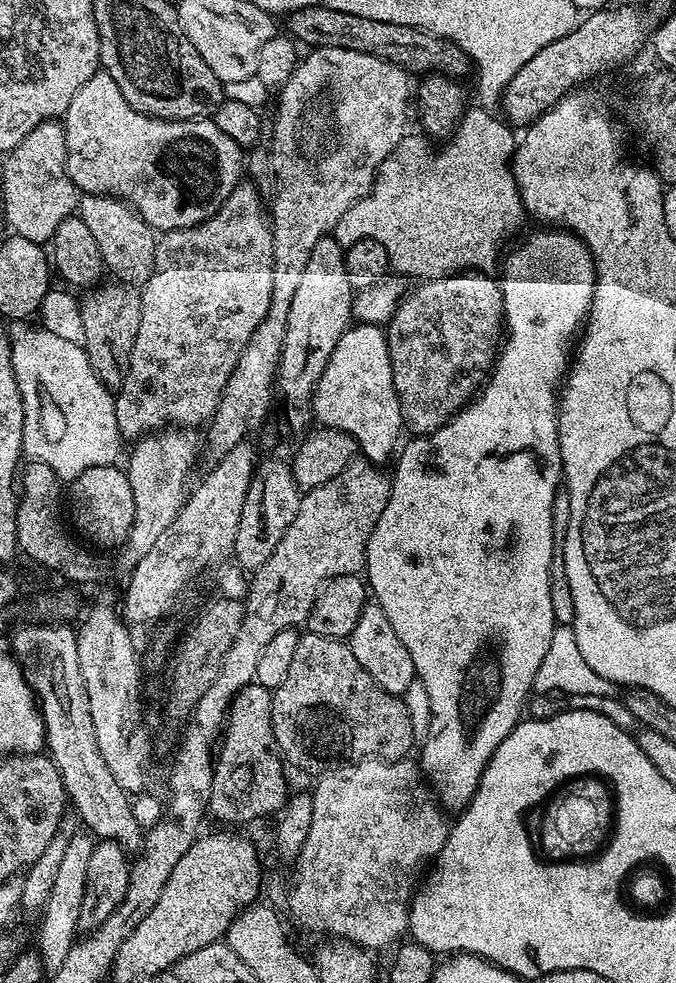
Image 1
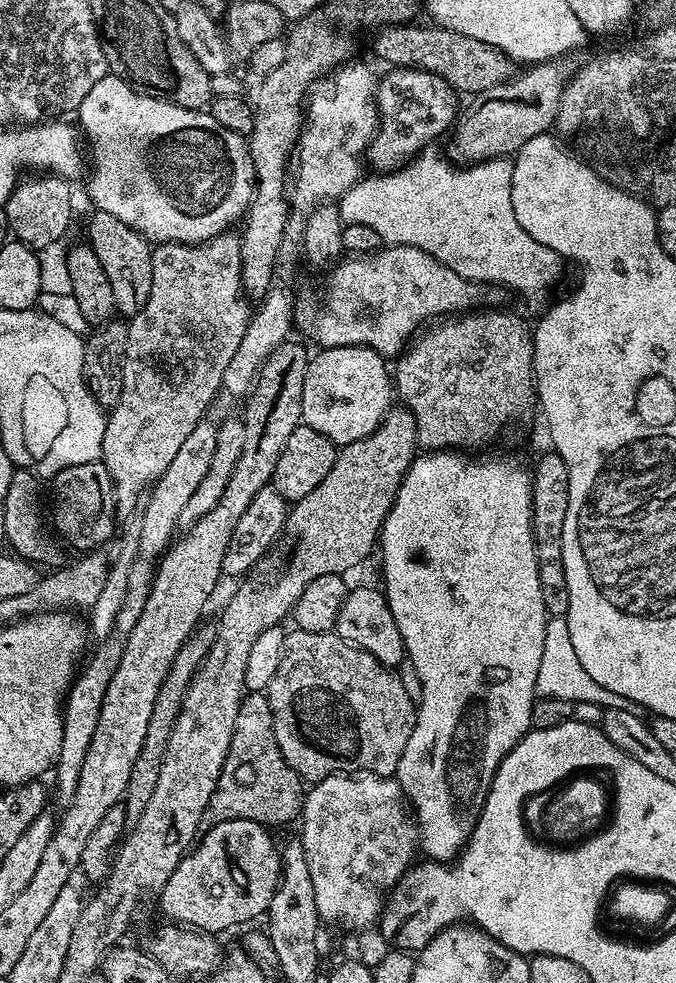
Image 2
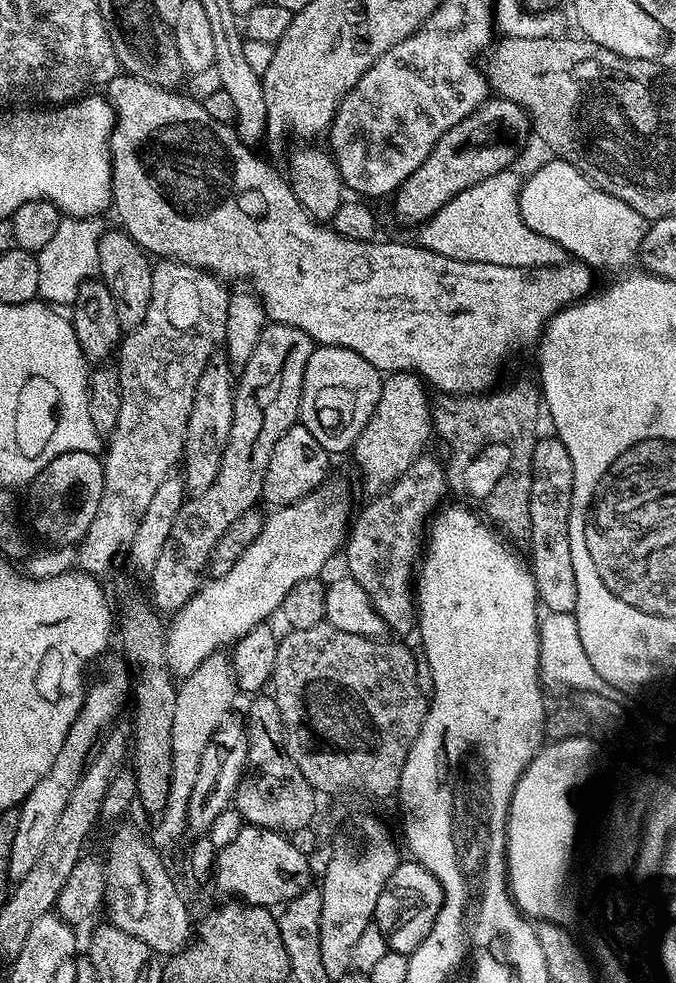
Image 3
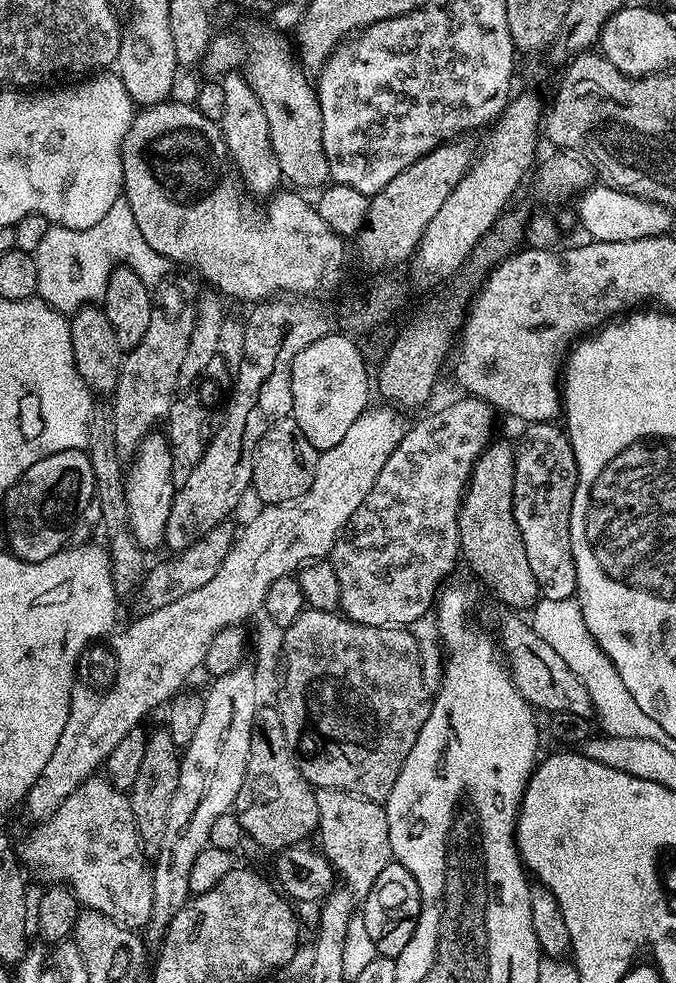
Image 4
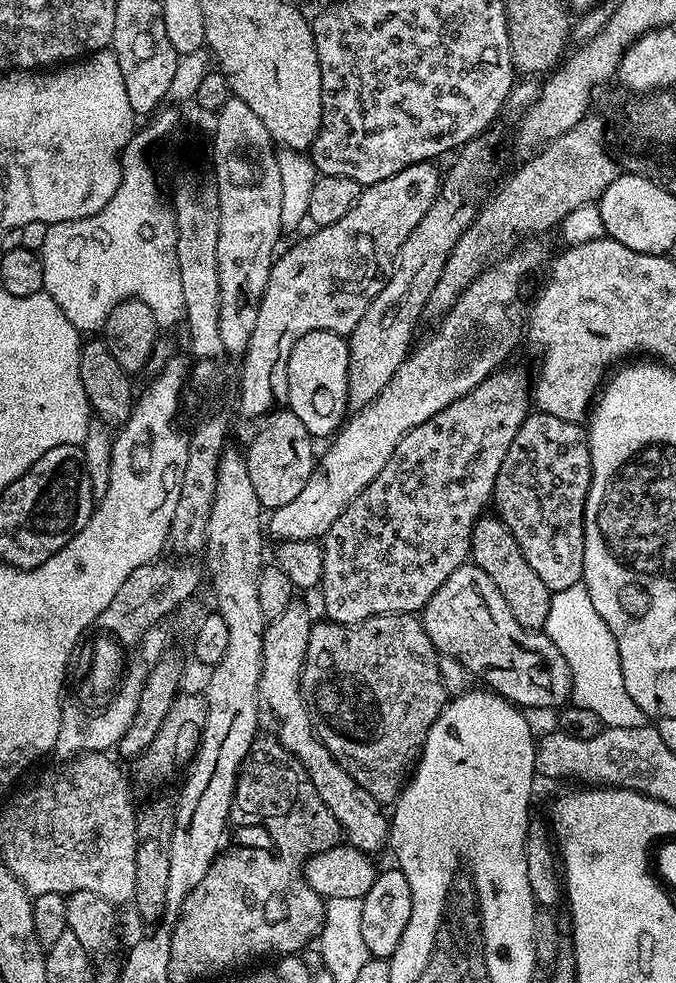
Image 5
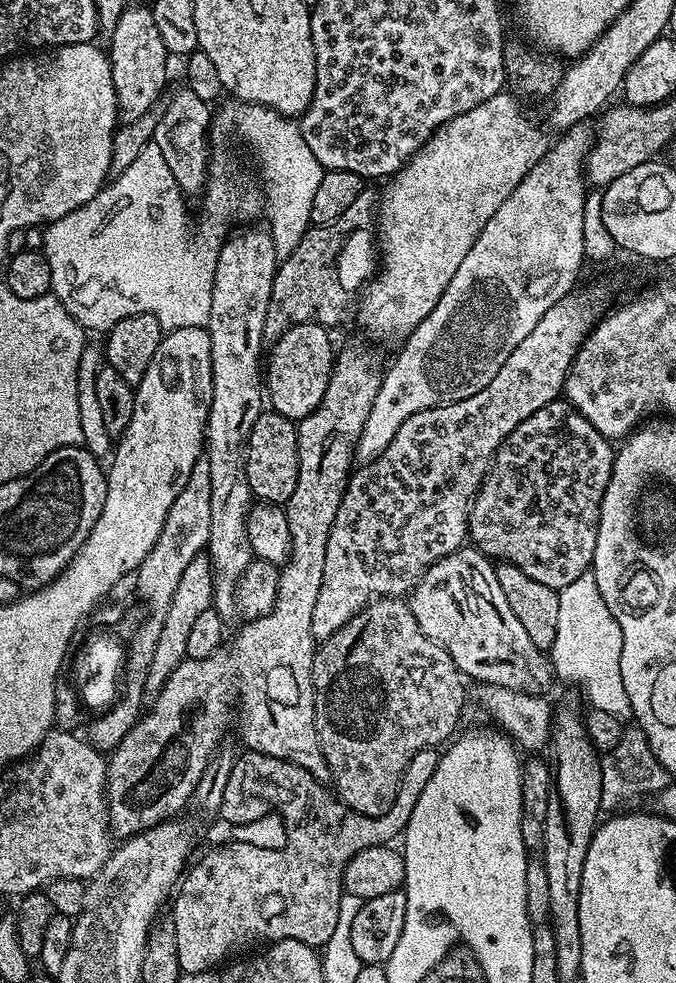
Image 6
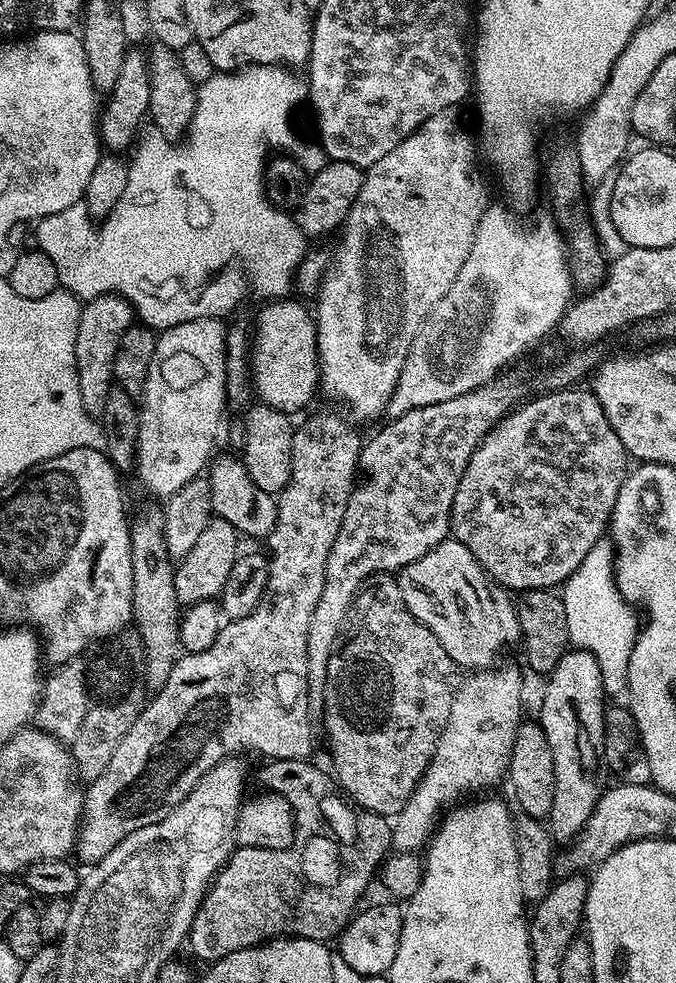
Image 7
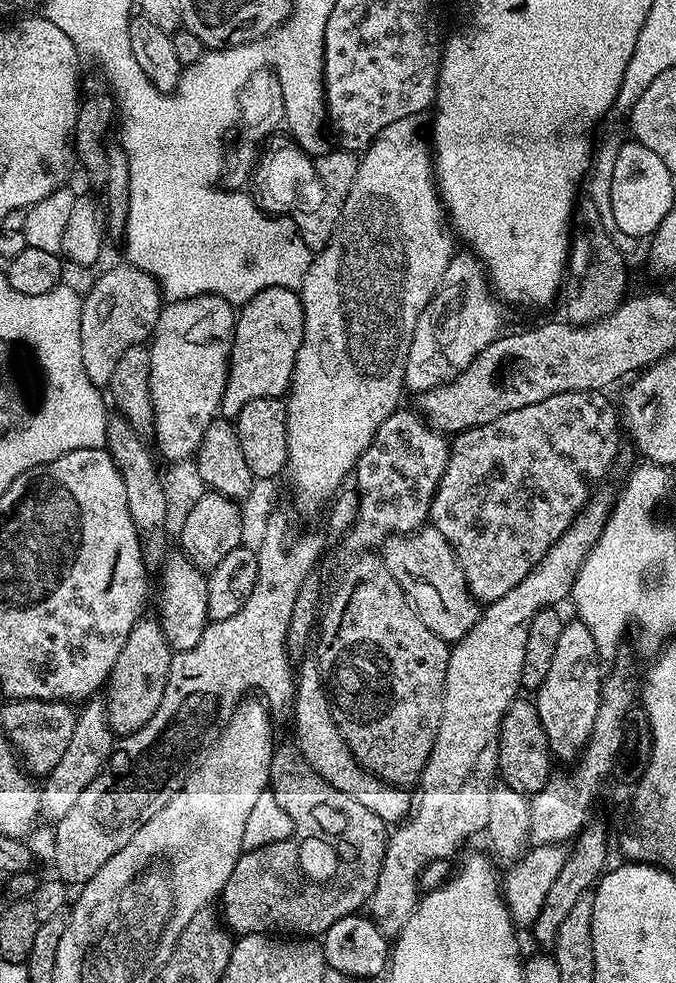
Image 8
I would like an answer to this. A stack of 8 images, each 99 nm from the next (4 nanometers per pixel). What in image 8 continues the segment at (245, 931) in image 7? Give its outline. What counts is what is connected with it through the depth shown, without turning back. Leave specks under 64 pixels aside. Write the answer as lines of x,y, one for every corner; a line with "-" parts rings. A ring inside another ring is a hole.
277,747
272,753
270,762
270,774
268,775
270,791
274,798
290,818
293,824
300,824
300,836
304,836
304,848
308,848
308,854
312,854
312,860
302,860
304,874
302,884
300,882
288,882
276,880
276,876
270,872
272,866
248,866
248,862
258,862
260,854
245,851
238,858
234,866
234,874
230,874
230,882
226,882
223,892
218,897
219,915
223,923
233,933
240,936
249,936
255,932
265,934
295,934
300,938
320,938
325,930
334,926
342,918
359,913
367,905
374,894
374,886
378,878
378,870
382,866
384,846
386,843
386,825
380,821
378,814
370,814
366,806
354,802
342,790
334,790
330,782
326,782
300,755
295,747

